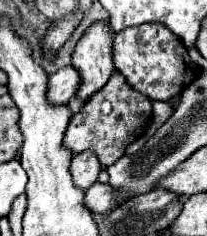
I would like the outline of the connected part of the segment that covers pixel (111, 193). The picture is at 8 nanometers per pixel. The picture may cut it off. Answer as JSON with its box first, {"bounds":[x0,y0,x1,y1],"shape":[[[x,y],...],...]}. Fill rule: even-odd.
{"bounds":[85,182,119,214],"shape":[[[95,182],[87,192],[85,192],[85,206],[93,214],[105,214],[113,210],[119,204],[119,194],[115,192],[113,186]]]}

